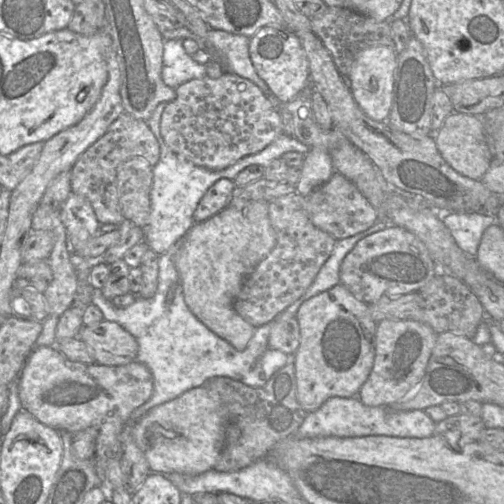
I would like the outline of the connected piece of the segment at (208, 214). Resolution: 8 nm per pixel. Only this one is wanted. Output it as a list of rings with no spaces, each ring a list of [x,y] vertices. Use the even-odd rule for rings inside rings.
[[[218,180],[200,200],[194,213],[195,222],[204,222],[227,208],[236,188],[233,180]]]

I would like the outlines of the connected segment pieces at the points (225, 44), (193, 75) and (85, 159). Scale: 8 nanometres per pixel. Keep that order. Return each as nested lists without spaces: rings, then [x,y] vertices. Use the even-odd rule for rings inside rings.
[[[209,29],[207,35],[210,47],[214,48],[215,56],[222,61],[225,71],[253,82],[271,102],[269,87],[259,77],[249,57],[250,38],[215,29]]]
[[[179,39],[164,43],[162,80],[170,88],[176,89],[190,80],[206,77],[206,66],[197,63],[185,51]]]
[[[123,113],[106,133],[77,159],[71,169],[72,193],[85,197],[92,205],[101,224],[121,225],[124,222],[145,228],[150,217],[150,193],[153,184],[153,167],[160,159],[160,146],[148,123]]]

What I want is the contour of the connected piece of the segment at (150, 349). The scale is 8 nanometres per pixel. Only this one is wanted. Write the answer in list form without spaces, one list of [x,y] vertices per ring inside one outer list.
[[[182,240],[164,254],[159,255],[158,285],[153,297],[143,298],[137,296],[136,300],[128,307],[118,308],[111,301],[104,298],[100,289],[91,289],[91,305],[101,310],[104,320],[121,325],[134,336],[138,343],[137,360],[148,367],[153,378],[153,393],[147,402],[132,412],[131,423],[136,423],[151,409],[180,396],[184,392],[206,385],[214,377],[226,376],[253,388],[262,387],[275,372],[288,363],[289,358],[292,358],[292,355],[268,347],[270,324],[256,327],[247,346],[243,350],[237,350],[212,332],[190,311],[184,301],[180,277],[175,266],[175,255],[181,242]]]

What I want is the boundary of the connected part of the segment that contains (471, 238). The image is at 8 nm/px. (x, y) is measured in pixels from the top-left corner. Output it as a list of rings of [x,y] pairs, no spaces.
[[[442,213],[441,215],[456,244],[473,257],[483,232],[496,223],[493,215],[482,213]]]

